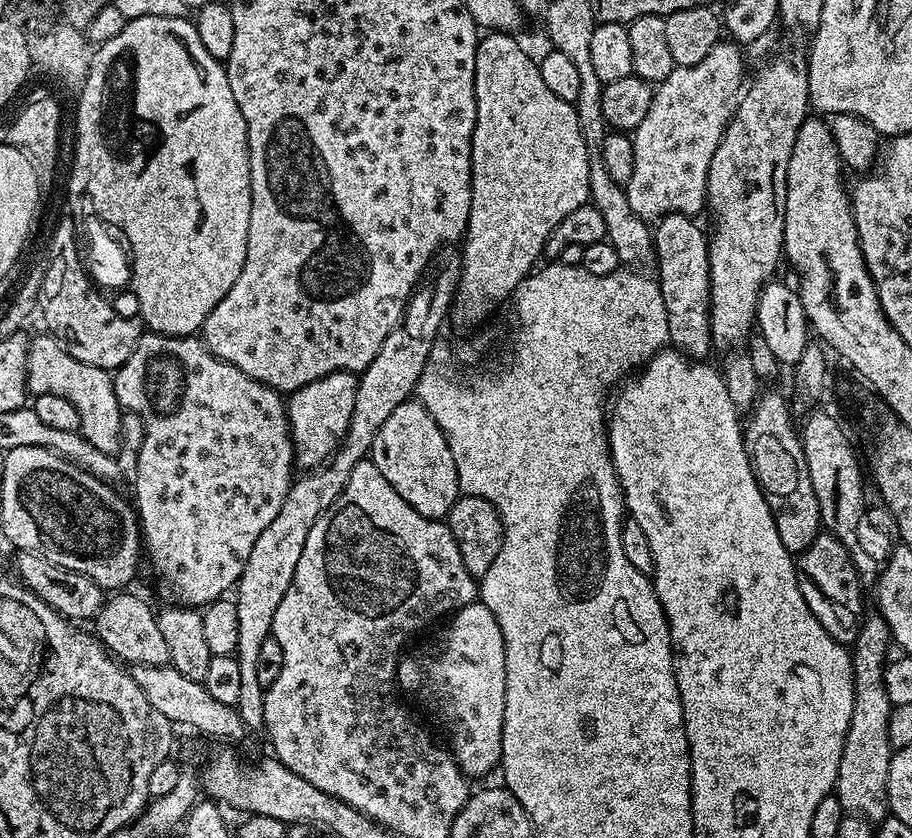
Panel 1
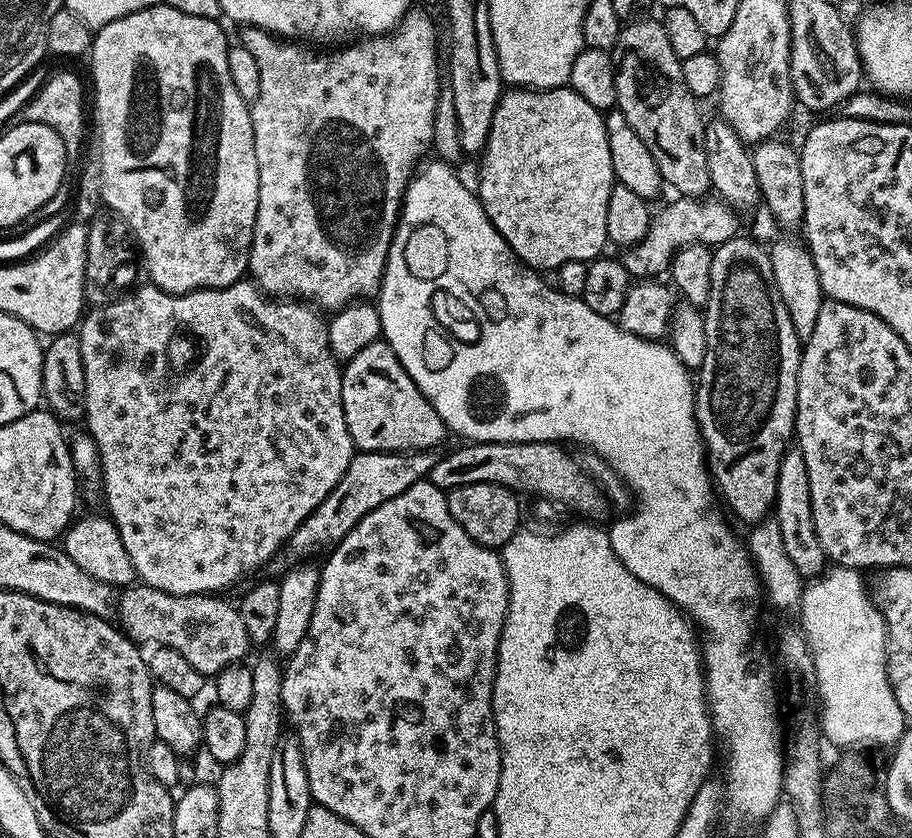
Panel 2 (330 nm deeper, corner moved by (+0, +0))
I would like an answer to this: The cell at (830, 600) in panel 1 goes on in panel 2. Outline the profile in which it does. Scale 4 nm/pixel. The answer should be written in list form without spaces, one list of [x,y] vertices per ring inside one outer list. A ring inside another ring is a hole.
[[[789,447],[778,466],[774,517],[782,530],[787,557],[794,562],[798,574],[803,578],[815,578],[825,571],[826,557],[818,542],[818,530],[814,530],[814,514],[810,506],[810,474],[806,474],[806,458],[802,458],[799,447]]]

